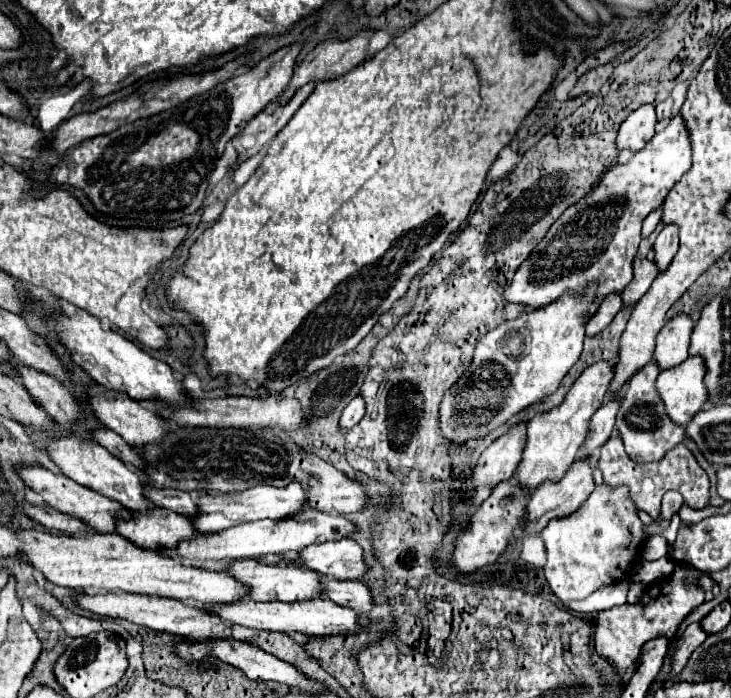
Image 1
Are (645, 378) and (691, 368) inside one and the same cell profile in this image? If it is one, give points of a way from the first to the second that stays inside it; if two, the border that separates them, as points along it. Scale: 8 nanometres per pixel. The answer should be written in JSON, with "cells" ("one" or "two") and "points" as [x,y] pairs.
{"cells":"two","points":[[661,370],[660,376],[657,378],[657,388],[659,388],[660,397],[664,400],[668,414]]}

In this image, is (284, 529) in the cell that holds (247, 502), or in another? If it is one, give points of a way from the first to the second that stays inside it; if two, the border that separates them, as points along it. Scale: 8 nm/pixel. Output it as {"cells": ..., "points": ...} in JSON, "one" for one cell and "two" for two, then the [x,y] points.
{"cells":"two","points":[[202,533],[220,533],[224,529],[249,523],[250,521],[259,521],[260,519],[285,519],[286,517],[292,517],[293,514],[300,511]]}

